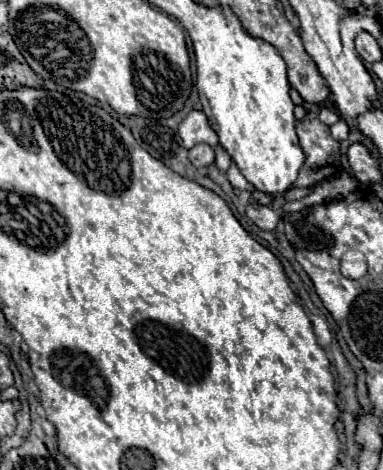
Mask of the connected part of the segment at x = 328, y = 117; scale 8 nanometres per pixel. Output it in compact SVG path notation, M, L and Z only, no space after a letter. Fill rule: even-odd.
M332 100L320 110L320 120L322 120L324 124L328 124L328 126L332 126L334 122L340 120L340 116L338 116L336 110L334 110L334 102L332 102Z

